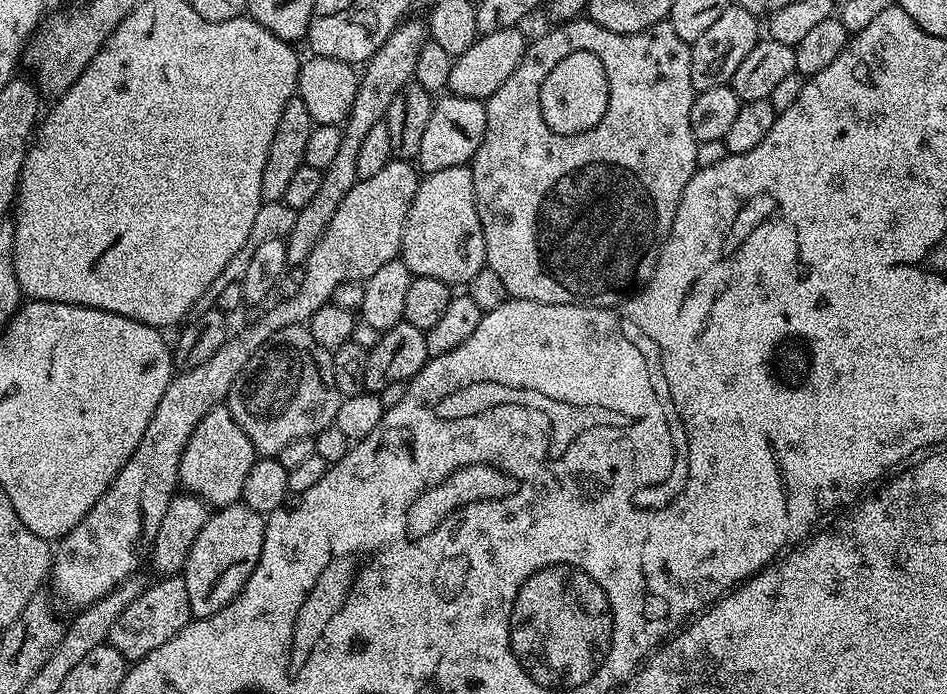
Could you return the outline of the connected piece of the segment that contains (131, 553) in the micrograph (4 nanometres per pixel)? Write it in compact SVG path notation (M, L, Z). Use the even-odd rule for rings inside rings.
M394 158L386 166L382 166L382 170L378 170L378 174L373 174L372 177L365 180L357 180L356 185L350 190L350 194L346 194L346 198L342 198L338 210L334 210L334 218L330 218L330 226L326 226L322 238L318 238L314 250L310 250L307 260L304 261L302 265L303 276L298 286L298 292L293 297L281 299L280 304L274 305L269 312L262 313L253 322L252 328L242 329L237 336L236 333L229 335L228 341L222 346L222 350L218 350L218 354L206 358L206 362L202 362L202 366L185 368L173 375L171 382L166 386L166 394L162 394L162 402L158 402L158 410L154 410L154 418L150 418L150 426L146 426L146 434L142 434L142 442L138 442L138 446L134 450L134 454L130 454L126 466L122 466L122 470L118 470L114 482L110 482L110 486L102 494L102 498L98 498L98 502L94 502L94 506L90 506L86 518L82 518L82 522L78 522L78 526L74 526L74 530L67 532L55 545L50 573L50 588L52 584L53 589L51 588L51 591L61 605L63 605L62 603L69 604L72 610L85 608L93 604L98 598L110 594L110 590L114 590L126 578L137 575L139 568L136 567L139 566L140 559L143 556L145 559L149 555L154 538L158 534L158 522L162 522L163 516L166 515L166 506L170 506L172 497L177 495L180 479L180 455L182 450L186 450L186 442L190 442L190 434L194 434L198 422L202 422L202 418L206 418L206 414L210 414L210 410L221 407L227 401L228 391L238 378L238 374L242 374L246 362L250 362L252 355L275 332L295 324L307 325L309 318L314 314L314 310L318 310L323 304L329 303L334 290L338 290L338 286L355 280L361 282L368 280L370 274L376 273L379 268L386 266L386 262L400 256L400 243L404 237L404 223L421 179L421 173L415 163Z

